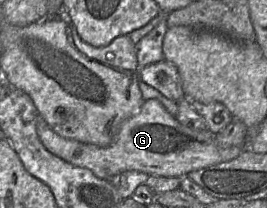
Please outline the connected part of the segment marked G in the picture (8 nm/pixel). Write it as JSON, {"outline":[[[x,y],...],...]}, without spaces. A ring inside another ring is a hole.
{"outline":[[[156,99],[145,100],[140,110],[119,126],[113,141],[106,147],[62,137],[40,115],[37,133],[48,151],[74,166],[91,170],[105,180],[126,171],[139,171],[149,176],[185,177],[192,171],[233,160],[247,149],[247,146],[221,148],[214,139],[215,134],[183,126]]]}

